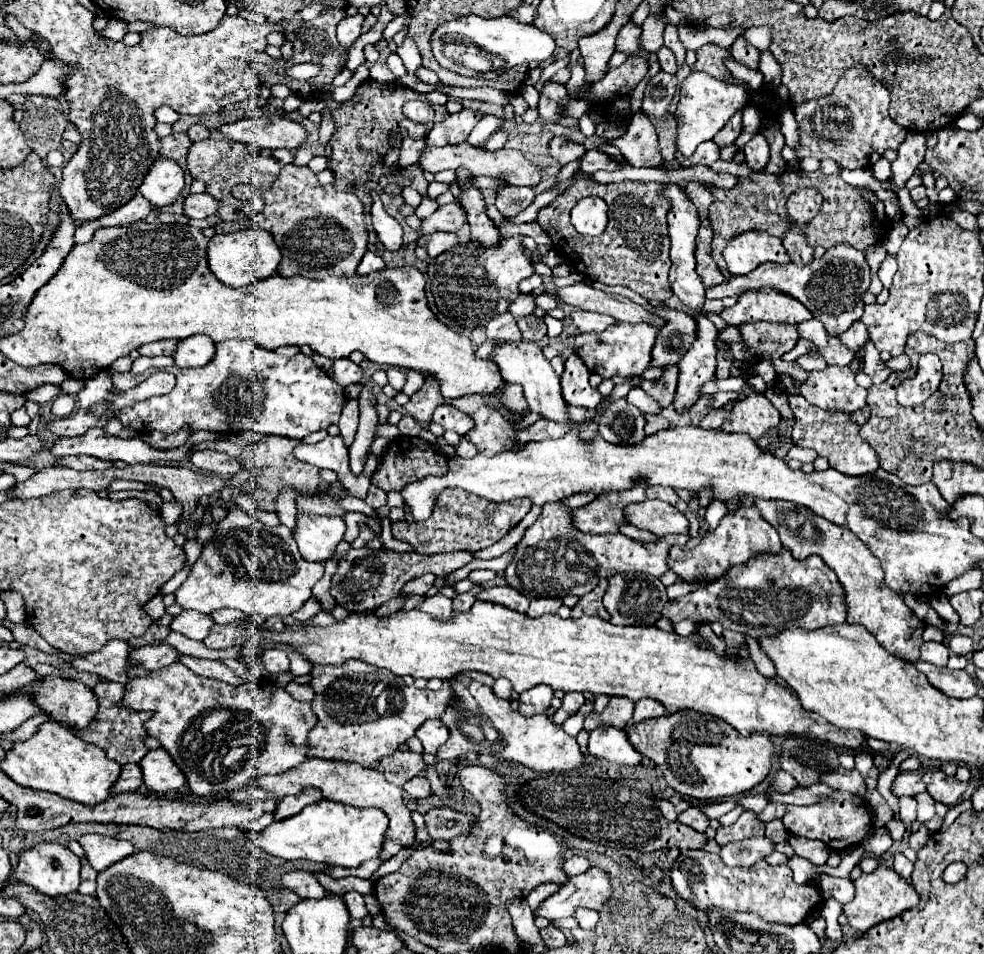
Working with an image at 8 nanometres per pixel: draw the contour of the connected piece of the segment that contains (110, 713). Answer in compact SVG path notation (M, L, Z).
M99 682L95 688L93 688L95 696L99 698L99 714L97 714L97 720L81 730L81 734L77 734L79 738L83 738L85 742L91 742L95 746L99 746L101 750L107 752L107 756L115 762L119 762L121 766L123 764L137 764L145 754L147 754L147 748L143 744L143 738L147 736L145 732L145 720L149 720L149 712L129 712L127 708L121 708L117 706L117 702L123 698L123 692L125 692L125 686L123 684L117 684L117 682Z

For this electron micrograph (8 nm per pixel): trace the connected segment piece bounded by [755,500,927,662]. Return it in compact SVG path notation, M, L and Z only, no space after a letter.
M755 500L755 506L759 508L761 516L777 530L781 542L791 550L795 560L805 560L817 554L837 574L845 592L849 624L863 624L893 656L909 662L919 660L919 646L923 644L921 634L927 624L911 612L911 608L897 592L881 584L883 572L879 560L853 532L843 526L835 526L821 516L815 516L809 512L809 508L801 508L799 504L781 500Z

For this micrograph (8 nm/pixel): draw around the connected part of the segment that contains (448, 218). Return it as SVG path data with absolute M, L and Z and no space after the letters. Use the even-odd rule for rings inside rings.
M457 202L439 206L437 212L433 212L429 218L421 222L419 234L431 234L431 232L457 232L465 224L465 212Z

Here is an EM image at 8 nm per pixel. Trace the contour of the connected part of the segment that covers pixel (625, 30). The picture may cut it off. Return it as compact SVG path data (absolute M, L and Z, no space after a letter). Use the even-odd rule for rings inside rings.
M633 22L625 24L617 36L617 50L625 52L625 54L631 54L637 50L637 40L639 40L639 34L641 34L641 28L635 26Z

